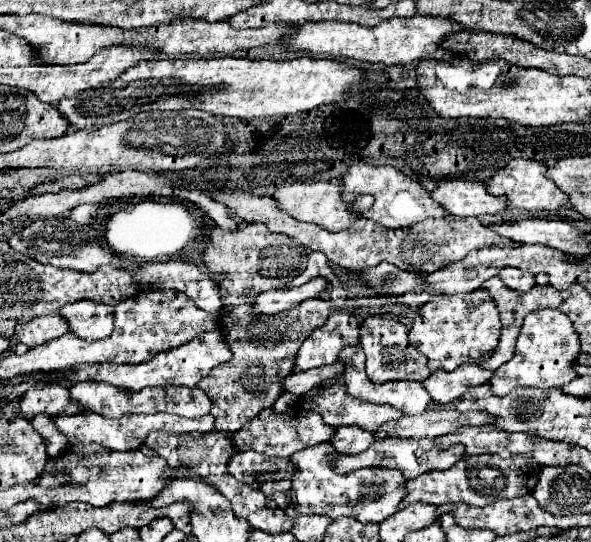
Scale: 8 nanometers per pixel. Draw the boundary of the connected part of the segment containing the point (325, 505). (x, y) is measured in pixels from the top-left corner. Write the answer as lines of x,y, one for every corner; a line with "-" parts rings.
313,446
309,450
301,450
293,454
291,458
299,470
293,476
293,506
285,508
287,516
295,518
301,514
325,514
329,518
339,516
353,516
361,522
381,522
397,512
403,496
405,496
405,478
397,470
387,468
365,468
355,470
351,474
339,476
329,460
327,454
323,454
323,446

